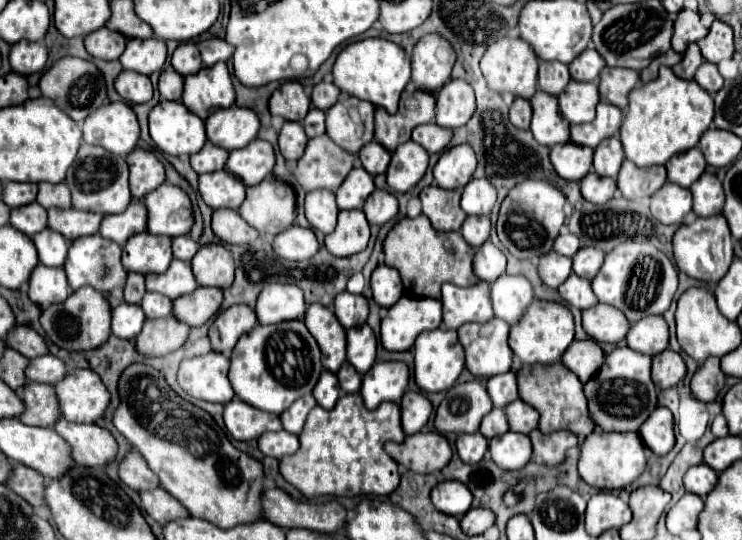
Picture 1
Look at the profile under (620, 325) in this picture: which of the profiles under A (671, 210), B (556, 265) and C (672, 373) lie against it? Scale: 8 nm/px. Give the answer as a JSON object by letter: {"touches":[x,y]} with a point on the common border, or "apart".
{"A":"apart","B":"apart","C":"apart"}

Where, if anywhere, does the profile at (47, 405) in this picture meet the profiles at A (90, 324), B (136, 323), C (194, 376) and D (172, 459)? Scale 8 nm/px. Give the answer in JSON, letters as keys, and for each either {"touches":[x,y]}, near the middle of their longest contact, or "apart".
{"A":"apart","B":"apart","C":"apart","D":"apart"}

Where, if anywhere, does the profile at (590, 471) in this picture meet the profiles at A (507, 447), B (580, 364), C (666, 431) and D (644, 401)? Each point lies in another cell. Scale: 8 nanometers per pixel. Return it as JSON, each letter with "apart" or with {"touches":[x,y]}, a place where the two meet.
{"A":"apart","B":"apart","C":{"touches":[641,437]},"D":{"touches":[616,431]}}

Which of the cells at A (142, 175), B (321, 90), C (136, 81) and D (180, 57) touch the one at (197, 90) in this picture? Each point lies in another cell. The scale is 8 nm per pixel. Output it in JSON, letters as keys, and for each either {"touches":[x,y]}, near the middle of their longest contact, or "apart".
{"A":"apart","B":"apart","C":"apart","D":{"touches":[193,73]}}

